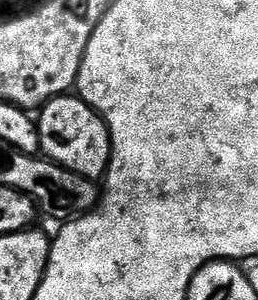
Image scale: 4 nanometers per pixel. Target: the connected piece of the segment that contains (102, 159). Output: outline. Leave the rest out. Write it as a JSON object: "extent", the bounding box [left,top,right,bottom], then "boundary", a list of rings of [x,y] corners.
{"extent":[36,93,111,179],"boundary":[[[76,93],[55,94],[36,115],[41,154],[84,178],[104,179],[111,160],[109,129],[89,105]]]}

